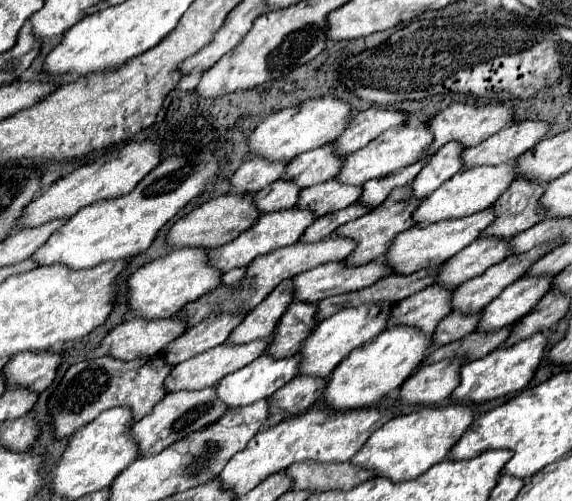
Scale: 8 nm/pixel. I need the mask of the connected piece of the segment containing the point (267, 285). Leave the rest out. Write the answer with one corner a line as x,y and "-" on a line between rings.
328,236
320,242
310,242
310,244
302,244
302,242
296,242
296,244
290,244
286,248
278,248
266,256
258,256
250,266
248,266
248,274
246,278
242,280
240,286
236,288
228,288
228,286
220,286
216,292
212,294
206,294
202,298
198,298
196,302
190,302
178,316
184,318
188,322
188,326
194,326
198,324
200,320
204,320
210,312
214,310
220,310
220,312
234,312
234,310
252,310
256,308
282,280
286,278
292,278
300,272
306,272
310,268
316,268
320,264
326,264
326,262
336,262
336,260
344,260
346,256
352,254
352,250
356,248
356,242
350,240
350,238
344,238
344,236

